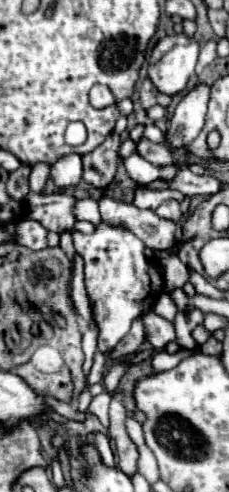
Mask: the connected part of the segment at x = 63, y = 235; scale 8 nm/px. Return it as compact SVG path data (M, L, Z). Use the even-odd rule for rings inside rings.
M62 230L60 232L60 248L66 252L66 256L70 258L70 266L74 270L74 244L72 244L72 230Z

